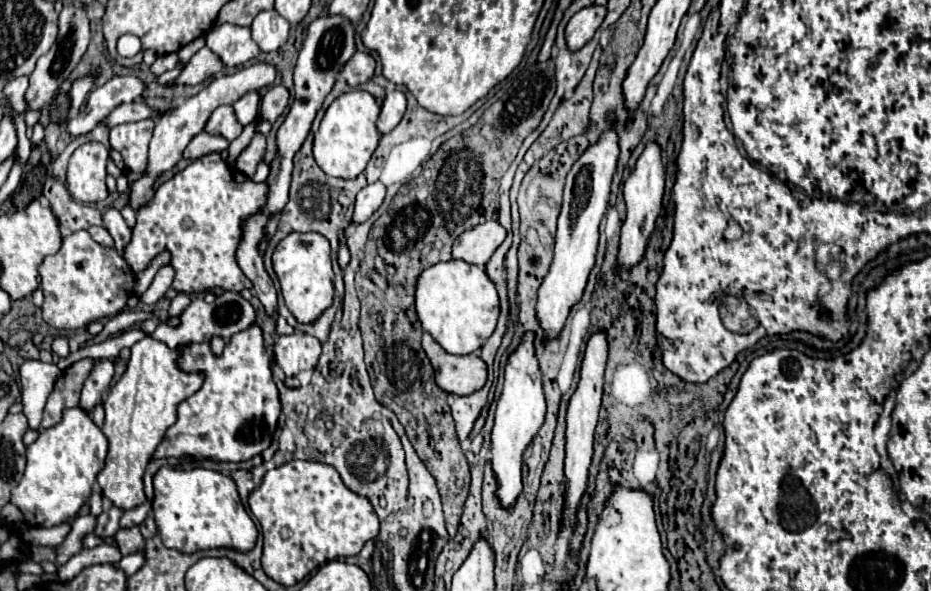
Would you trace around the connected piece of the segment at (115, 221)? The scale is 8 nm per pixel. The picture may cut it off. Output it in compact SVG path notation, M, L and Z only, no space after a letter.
M110 207L106 213L104 213L104 227L108 229L108 233L112 235L114 239L114 249L122 255L124 253L124 247L130 243L130 229L126 225L126 221L122 219L120 211Z

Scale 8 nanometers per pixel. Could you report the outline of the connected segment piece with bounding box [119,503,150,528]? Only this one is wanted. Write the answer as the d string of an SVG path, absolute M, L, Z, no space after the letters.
M144 503L144 505L140 505L140 507L134 507L134 509L124 511L119 522L120 527L130 528L140 525L142 523L142 519L146 517L146 513L148 513L148 511L150 511L150 503Z

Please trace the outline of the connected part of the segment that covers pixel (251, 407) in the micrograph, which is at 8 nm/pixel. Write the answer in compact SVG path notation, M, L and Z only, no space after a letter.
M258 325L234 335L220 357L212 355L208 343L184 345L177 365L182 371L204 371L206 377L202 387L180 403L178 419L168 427L154 459L196 455L236 463L252 459L270 445L280 417L280 401Z

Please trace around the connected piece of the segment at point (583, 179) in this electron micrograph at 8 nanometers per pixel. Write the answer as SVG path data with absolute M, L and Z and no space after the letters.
M610 129L600 137L600 141L594 147L588 147L584 151L584 155L574 163L574 167L566 177L564 203L562 203L558 229L556 229L554 259L548 275L544 277L538 289L538 303L536 303L536 317L544 331L544 343L556 339L562 333L570 309L582 299L588 275L596 261L598 225L608 205L610 183L616 171L618 153L620 153L618 137L616 137L616 131Z

